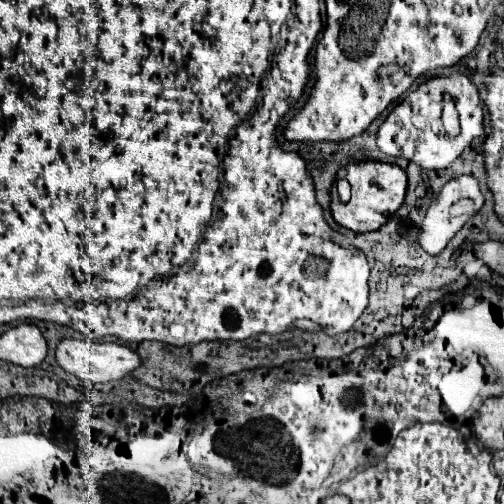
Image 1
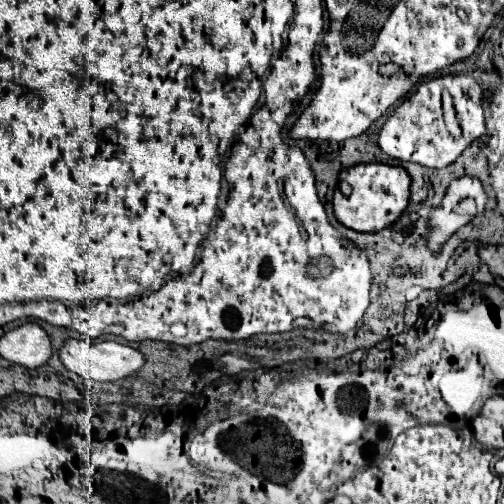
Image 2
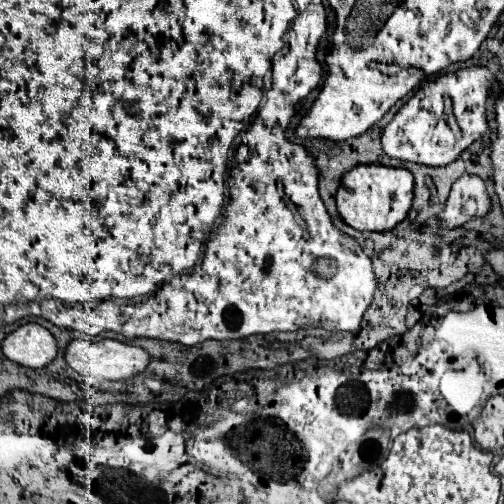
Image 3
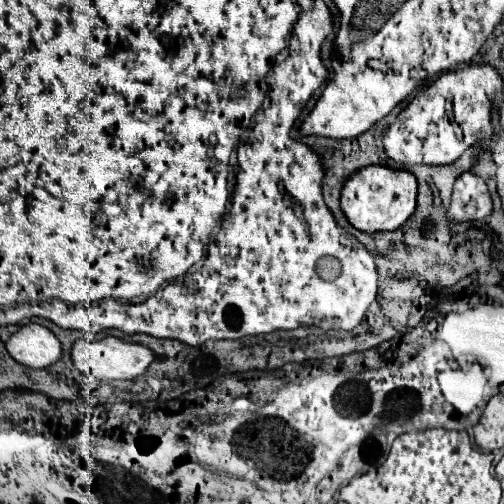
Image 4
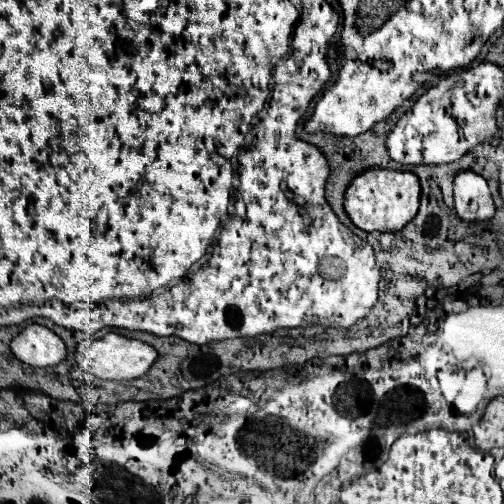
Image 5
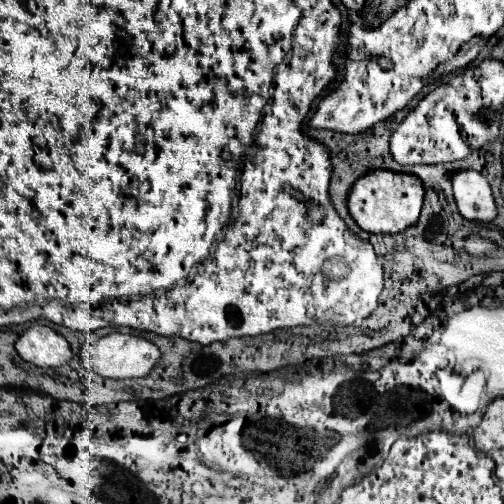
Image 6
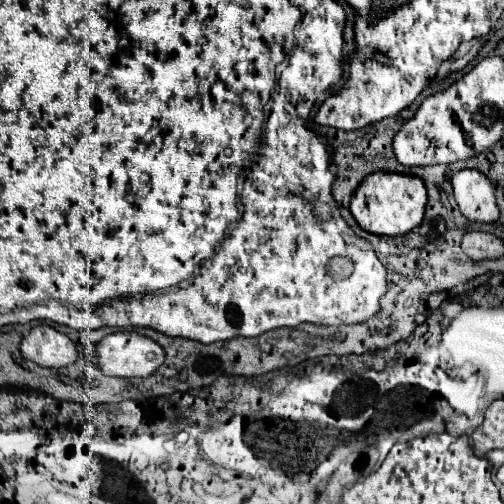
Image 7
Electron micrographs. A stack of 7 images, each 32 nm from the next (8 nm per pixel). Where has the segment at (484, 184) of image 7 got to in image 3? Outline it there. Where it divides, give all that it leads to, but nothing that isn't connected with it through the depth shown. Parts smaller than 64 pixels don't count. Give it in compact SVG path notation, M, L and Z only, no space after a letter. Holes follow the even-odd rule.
M464 174L460 176L448 194L444 210L438 214L444 230L464 226L472 218L480 218L488 212L490 198L486 194L486 186L478 176Z

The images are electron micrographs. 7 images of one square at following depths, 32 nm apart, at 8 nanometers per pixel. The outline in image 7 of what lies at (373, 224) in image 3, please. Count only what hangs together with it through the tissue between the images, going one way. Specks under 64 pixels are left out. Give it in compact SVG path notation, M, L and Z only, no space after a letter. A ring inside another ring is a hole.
M374 172L360 182L360 188L350 200L350 212L358 226L370 234L380 236L400 236L422 224L426 208L426 186L418 176L410 174L392 174L392 172Z

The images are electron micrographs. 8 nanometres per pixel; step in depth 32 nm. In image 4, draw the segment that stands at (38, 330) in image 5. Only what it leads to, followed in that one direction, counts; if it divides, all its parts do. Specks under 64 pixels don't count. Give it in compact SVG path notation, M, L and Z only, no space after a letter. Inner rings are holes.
M30 322L6 340L6 352L24 366L46 368L62 356L62 346L48 328Z

